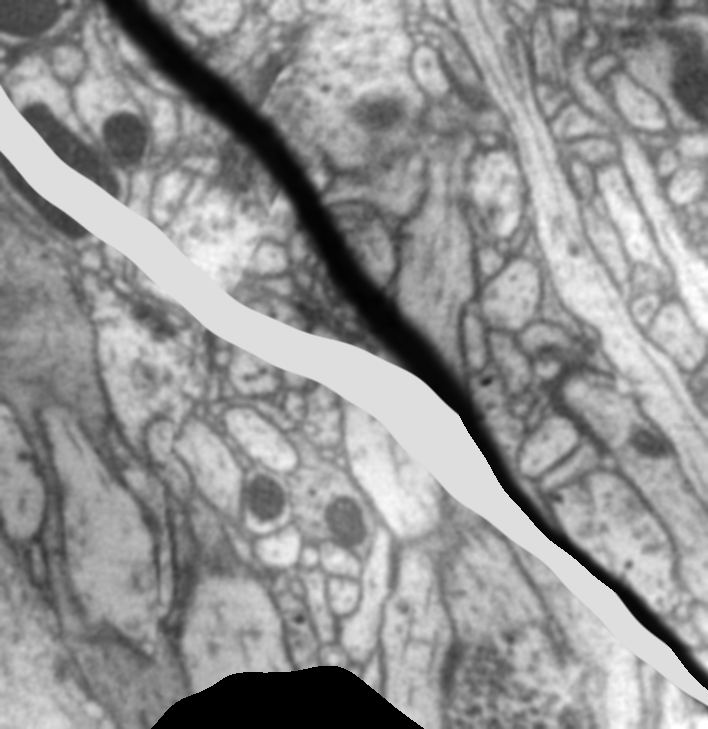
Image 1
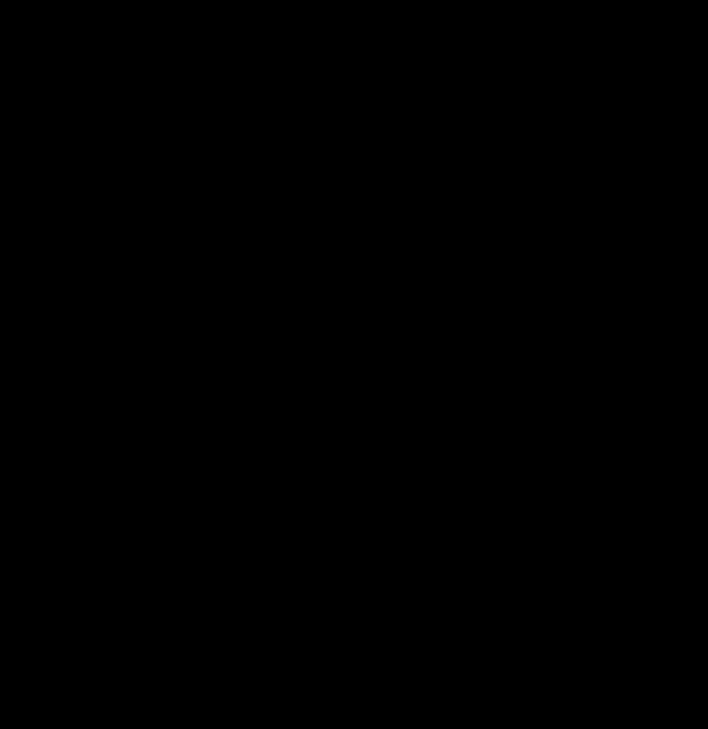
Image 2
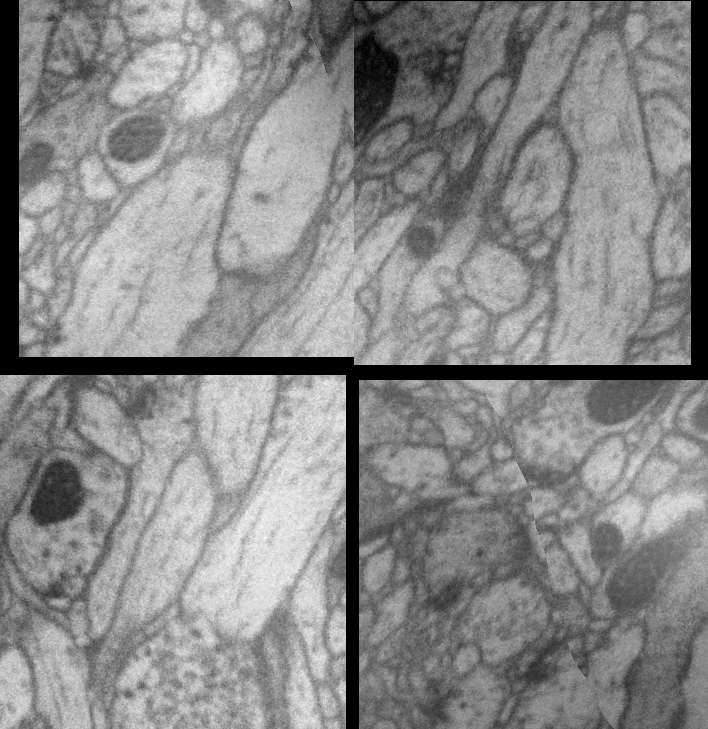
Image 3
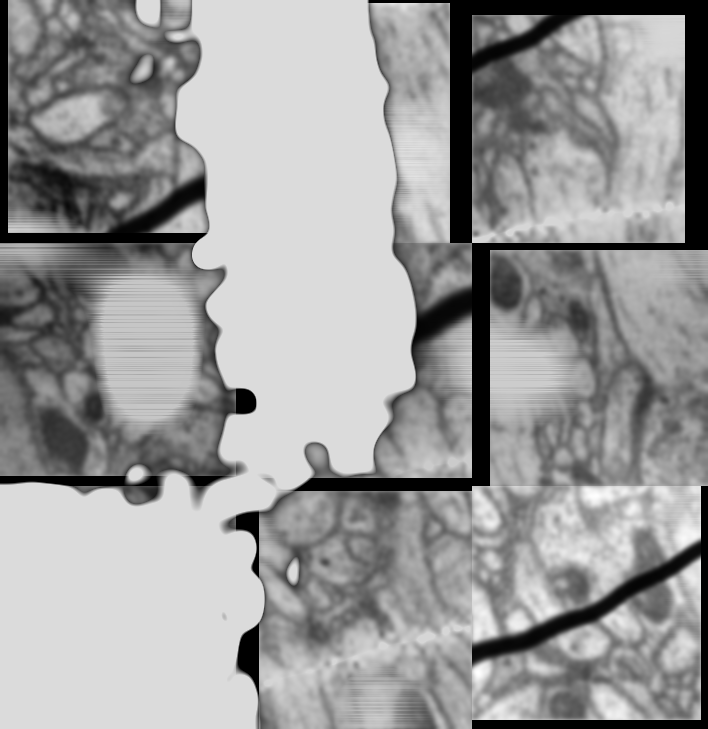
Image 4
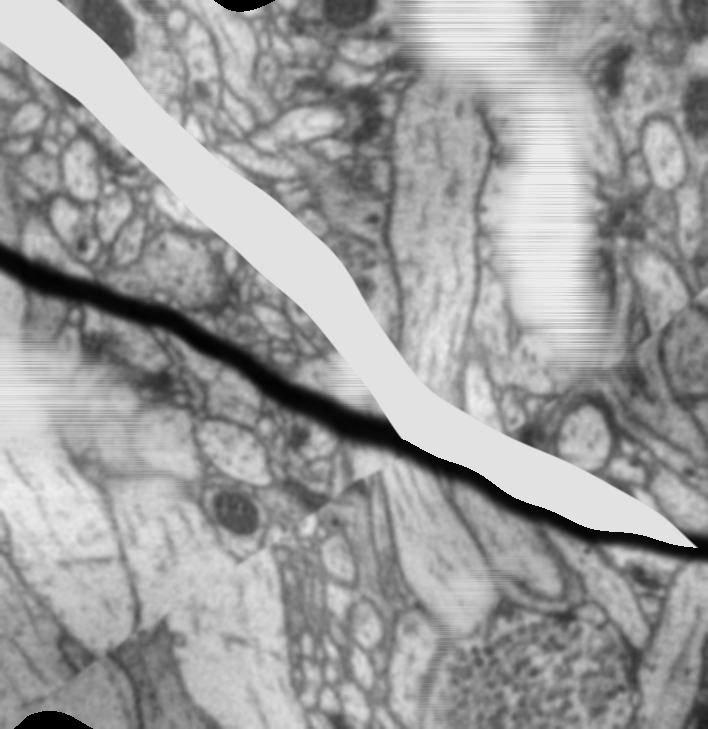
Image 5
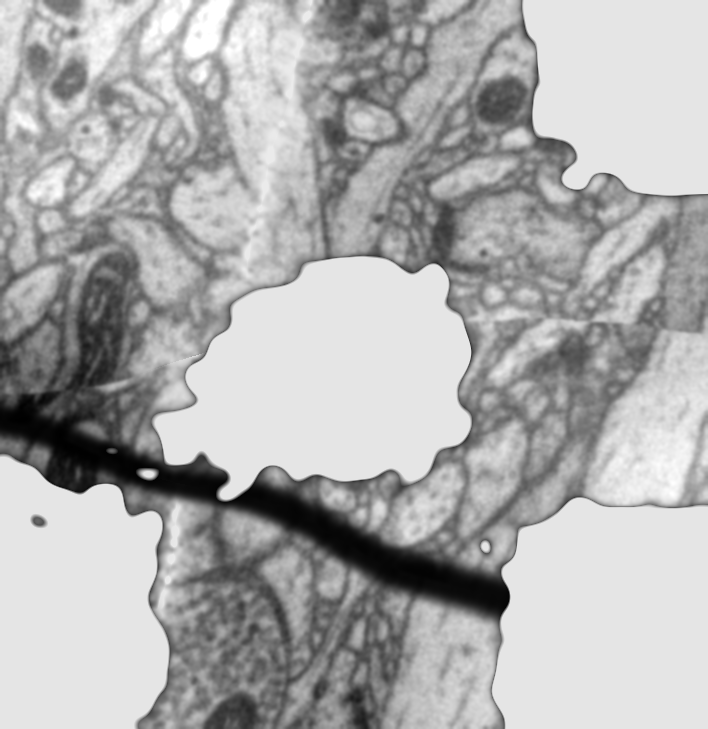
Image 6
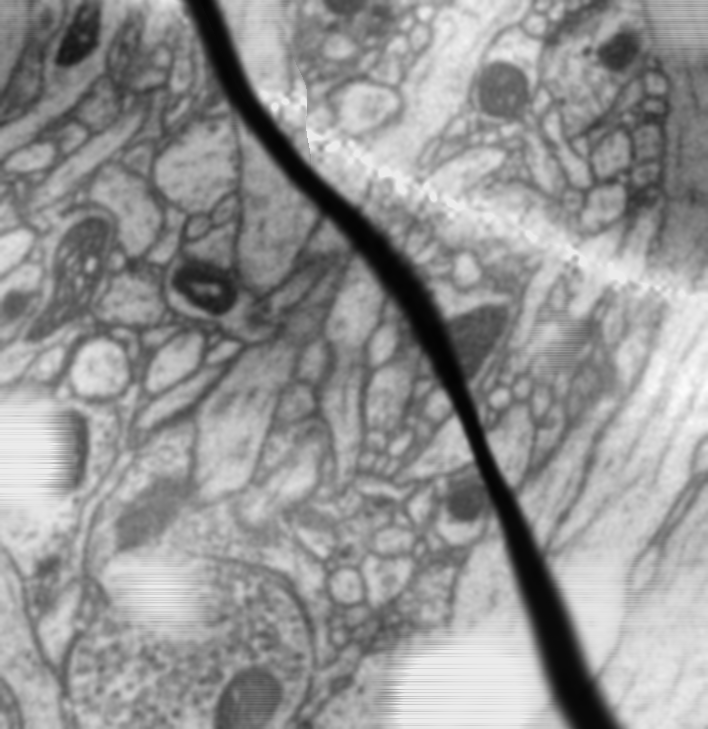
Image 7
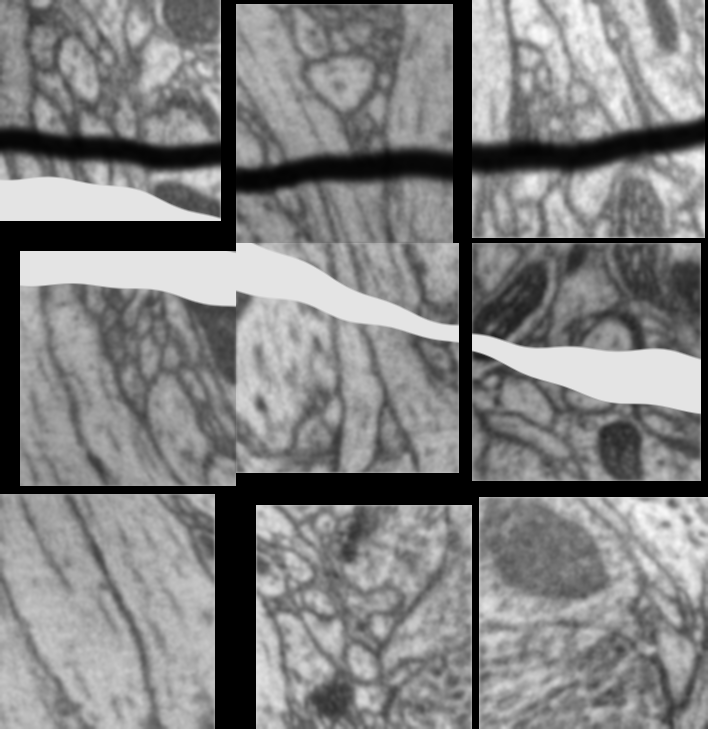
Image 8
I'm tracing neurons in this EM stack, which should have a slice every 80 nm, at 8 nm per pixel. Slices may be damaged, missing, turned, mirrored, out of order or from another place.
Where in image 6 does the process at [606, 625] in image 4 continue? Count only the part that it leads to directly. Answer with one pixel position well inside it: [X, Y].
[48, 191]

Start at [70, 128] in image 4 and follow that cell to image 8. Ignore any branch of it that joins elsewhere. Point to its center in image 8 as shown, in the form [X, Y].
[340, 82]

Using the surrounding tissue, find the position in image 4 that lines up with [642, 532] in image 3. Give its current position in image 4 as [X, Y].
[58, 395]

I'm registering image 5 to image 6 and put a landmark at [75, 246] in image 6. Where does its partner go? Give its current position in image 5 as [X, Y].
[638, 244]

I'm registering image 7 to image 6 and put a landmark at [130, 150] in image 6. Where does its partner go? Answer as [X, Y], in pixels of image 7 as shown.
[135, 111]

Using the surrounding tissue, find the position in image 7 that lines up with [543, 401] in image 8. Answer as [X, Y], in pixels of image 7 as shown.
[149, 372]

